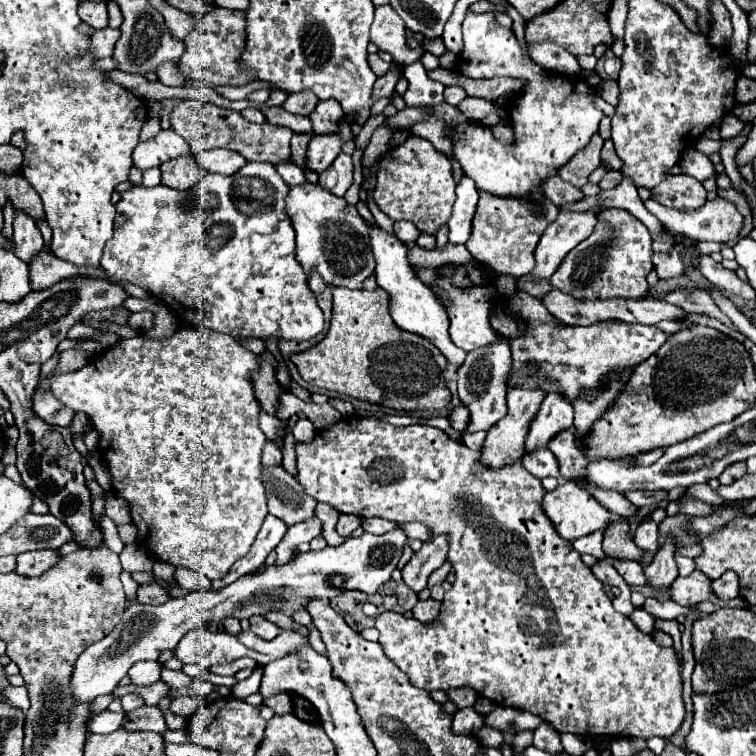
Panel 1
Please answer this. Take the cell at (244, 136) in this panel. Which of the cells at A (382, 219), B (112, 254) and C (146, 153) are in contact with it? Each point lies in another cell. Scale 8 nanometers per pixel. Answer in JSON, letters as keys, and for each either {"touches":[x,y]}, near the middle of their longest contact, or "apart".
{"A":"apart","B":{"touches":[262,161]},"C":{"touches":[183,138]}}

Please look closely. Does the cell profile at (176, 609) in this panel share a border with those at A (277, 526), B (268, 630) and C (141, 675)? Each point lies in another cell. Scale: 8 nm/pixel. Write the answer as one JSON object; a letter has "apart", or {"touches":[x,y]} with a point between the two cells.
{"A":{"touches":[244,574]},"B":{"touches":[255,614]},"C":{"touches":[138,662]}}

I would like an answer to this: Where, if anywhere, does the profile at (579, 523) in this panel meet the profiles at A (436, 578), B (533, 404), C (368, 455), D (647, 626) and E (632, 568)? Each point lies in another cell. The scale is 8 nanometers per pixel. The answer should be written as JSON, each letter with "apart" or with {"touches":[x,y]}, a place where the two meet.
{"A":"apart","B":"apart","C":{"touches":[551,520]},"D":"apart","E":"apart"}

